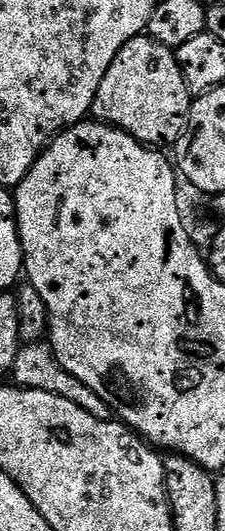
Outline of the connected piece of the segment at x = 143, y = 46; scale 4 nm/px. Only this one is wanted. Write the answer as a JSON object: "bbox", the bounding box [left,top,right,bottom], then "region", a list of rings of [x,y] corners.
{"bbox":[91,33,193,149],"region":[[[144,33],[133,37],[133,41],[126,43],[121,53],[113,57],[113,65],[109,65],[109,73],[105,73],[101,89],[97,89],[91,115],[98,122],[129,133],[138,143],[167,149],[183,135],[192,102],[193,96],[185,85],[175,51]]]}

